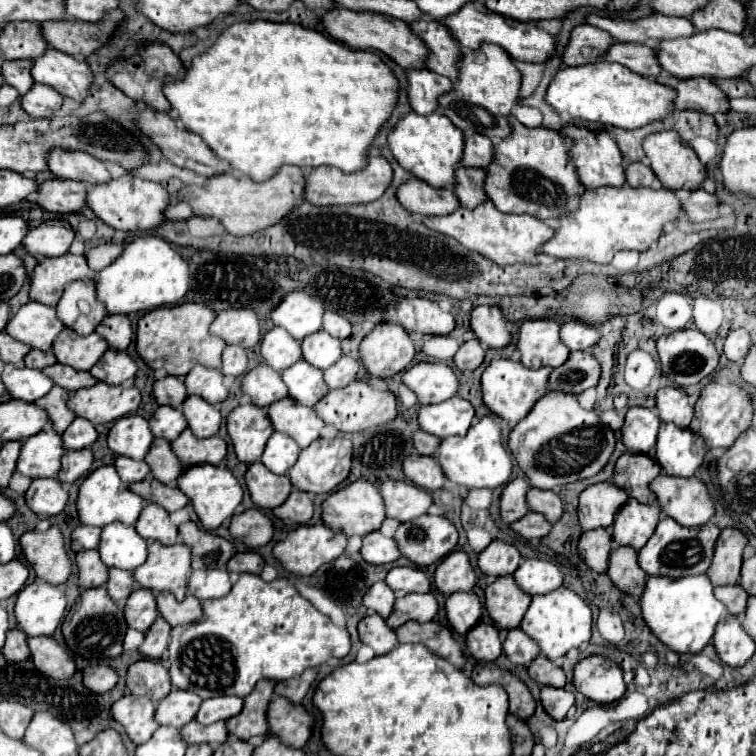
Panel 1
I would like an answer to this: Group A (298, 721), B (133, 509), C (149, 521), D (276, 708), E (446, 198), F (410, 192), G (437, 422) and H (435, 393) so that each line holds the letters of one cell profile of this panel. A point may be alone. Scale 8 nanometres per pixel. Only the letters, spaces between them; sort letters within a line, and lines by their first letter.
A D
B
C
E F
G
H

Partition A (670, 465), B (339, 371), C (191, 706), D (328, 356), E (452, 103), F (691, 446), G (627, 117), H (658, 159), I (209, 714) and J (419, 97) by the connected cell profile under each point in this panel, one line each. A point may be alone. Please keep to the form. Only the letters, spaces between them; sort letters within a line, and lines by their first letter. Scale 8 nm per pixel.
A F
B
C
D
E
G
H
I
J

